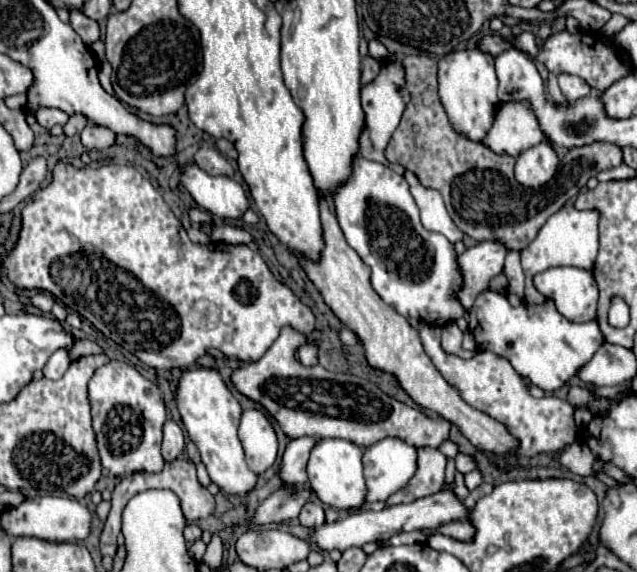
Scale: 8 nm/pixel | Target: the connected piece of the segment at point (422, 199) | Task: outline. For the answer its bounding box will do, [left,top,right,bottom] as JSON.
[405,171,463,243]

